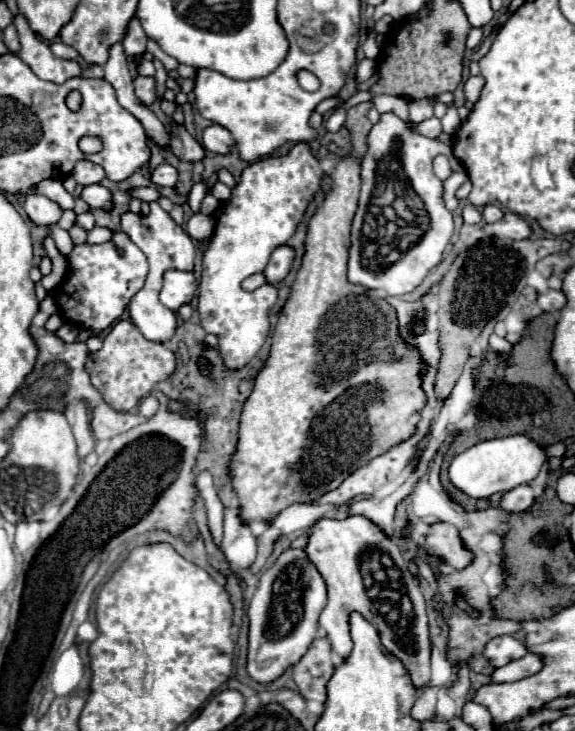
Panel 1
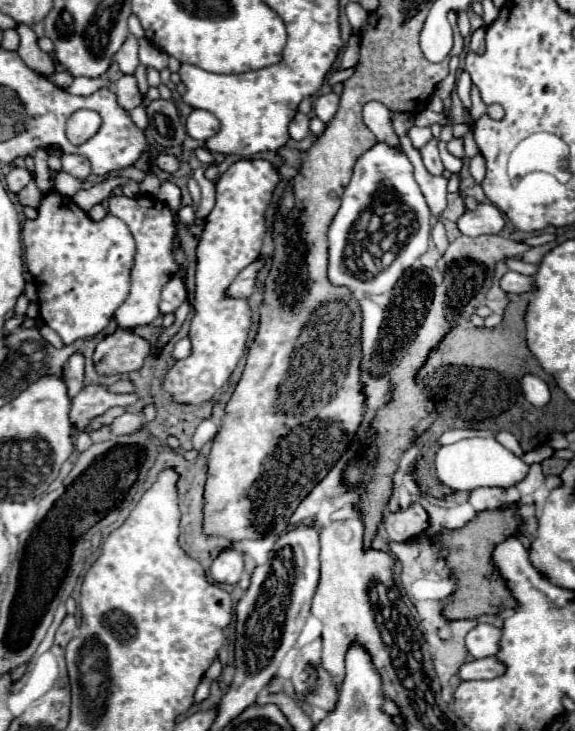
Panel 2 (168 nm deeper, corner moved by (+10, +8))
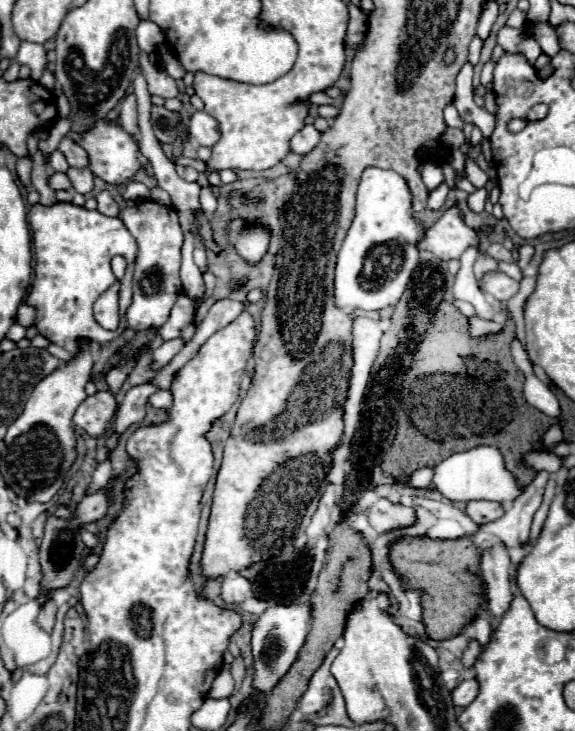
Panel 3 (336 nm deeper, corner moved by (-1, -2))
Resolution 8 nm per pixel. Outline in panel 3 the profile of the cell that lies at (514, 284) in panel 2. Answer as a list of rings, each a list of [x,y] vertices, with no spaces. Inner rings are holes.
[[[504,272],[486,274],[484,280],[480,282],[480,286],[482,286],[484,292],[492,294],[498,302],[508,302],[520,290],[520,284],[516,280],[512,280],[510,276],[506,276]]]

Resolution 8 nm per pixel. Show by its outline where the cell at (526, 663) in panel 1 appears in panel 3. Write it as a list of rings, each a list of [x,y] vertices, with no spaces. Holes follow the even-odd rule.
[[[470,678],[470,680],[460,682],[456,686],[456,690],[452,692],[454,706],[468,706],[478,696],[478,690],[480,690],[480,684],[478,684],[476,678]]]

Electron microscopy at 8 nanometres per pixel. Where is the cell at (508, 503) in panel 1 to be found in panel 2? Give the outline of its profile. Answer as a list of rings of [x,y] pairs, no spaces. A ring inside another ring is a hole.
[[[475,488],[469,492],[469,504],[481,510],[497,510],[505,506],[505,490],[501,488]]]

